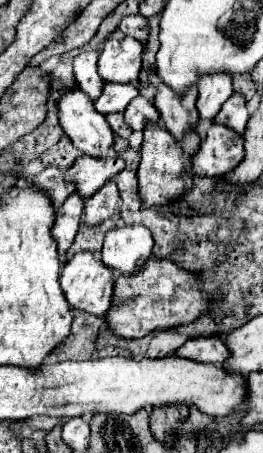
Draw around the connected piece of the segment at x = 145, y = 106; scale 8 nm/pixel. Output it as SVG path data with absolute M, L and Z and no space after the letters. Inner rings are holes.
M140 94L128 104L126 112L124 112L124 120L132 130L144 130L144 124L148 122L158 122L160 114L156 110L154 104L150 104L146 98L142 98Z

